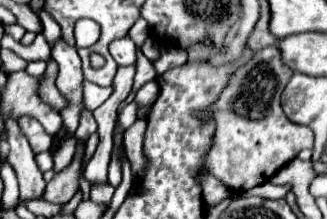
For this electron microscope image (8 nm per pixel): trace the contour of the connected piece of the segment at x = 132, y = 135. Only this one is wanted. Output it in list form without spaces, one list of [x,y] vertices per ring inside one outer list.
[[[138,119],[130,129],[124,131],[124,147],[126,147],[126,155],[132,163],[132,173],[138,179],[140,173],[144,173],[144,155],[140,153],[140,145],[142,145],[142,137],[144,137],[144,119]]]

